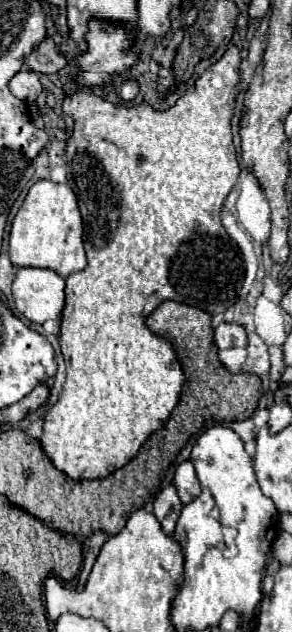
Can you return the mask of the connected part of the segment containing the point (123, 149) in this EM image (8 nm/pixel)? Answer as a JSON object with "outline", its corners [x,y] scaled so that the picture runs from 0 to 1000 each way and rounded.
{"outline":[[[784,74],[771,87],[729,100],[675,128],[668,138],[647,141],[586,172],[545,179],[524,176],[503,166],[476,169],[414,169],[414,166],[380,166],[373,160],[332,153],[312,147],[305,138],[277,134],[257,138],[250,150],[229,150],[216,157],[216,176],[250,185],[250,210],[236,210],[229,220],[229,236],[223,236],[223,264],[229,264],[229,290],[243,293],[250,305],[264,309],[277,343],[284,343],[284,381],[291,381],[291,400],[298,400],[298,422],[271,432],[250,432],[229,438],[229,454],[223,454],[223,486],[209,495],[209,527],[202,527],[202,546],[209,559],[223,565],[229,578],[229,603],[216,609],[216,619],[202,625],[202,634],[161,650],[154,666],[147,666],[147,688],[134,695],[154,720],[175,726],[175,733],[216,745],[229,755],[250,761],[291,761],[291,758],[353,758],[380,752],[387,745],[414,742],[435,736],[476,714],[476,707],[510,695],[524,682],[538,682],[586,657],[613,622],[620,609],[634,603],[627,587],[613,581],[613,571],[599,571],[599,559],[579,543],[565,543],[551,533],[517,527],[497,514],[497,505],[517,492],[531,492],[558,476],[592,473],[613,479],[640,479],[654,486],[682,486],[709,492],[716,498],[750,498],[771,495],[818,470],[832,441],[839,441],[839,416],[825,410],[825,394],[805,381],[791,381],[784,369],[757,356],[757,328],[798,293],[812,290],[818,277],[818,258],[805,245],[805,233],[791,223],[791,185],[798,185],[798,169],[805,169],[805,153],[812,153],[812,131],[818,131],[818,78]]]}

